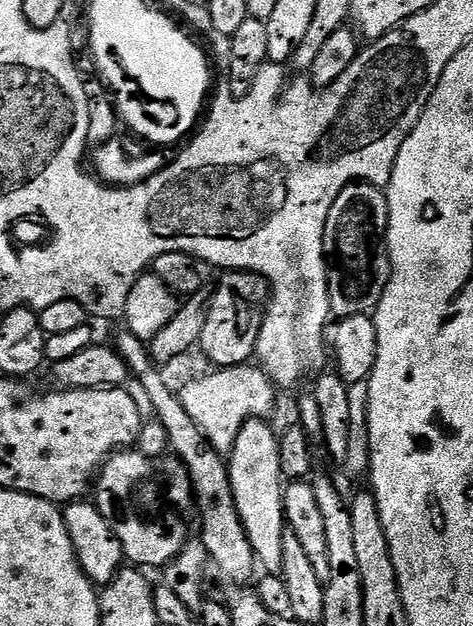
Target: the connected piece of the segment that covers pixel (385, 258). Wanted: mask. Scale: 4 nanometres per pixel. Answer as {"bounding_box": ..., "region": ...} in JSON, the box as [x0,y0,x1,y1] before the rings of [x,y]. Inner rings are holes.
{"bounding_box":[324,184,390,317],"region":[[[349,184],[332,202],[324,230],[324,254],[332,281],[332,312],[335,317],[373,313],[384,298],[390,281],[390,255],[386,249],[388,202],[385,191],[374,184]]]}

